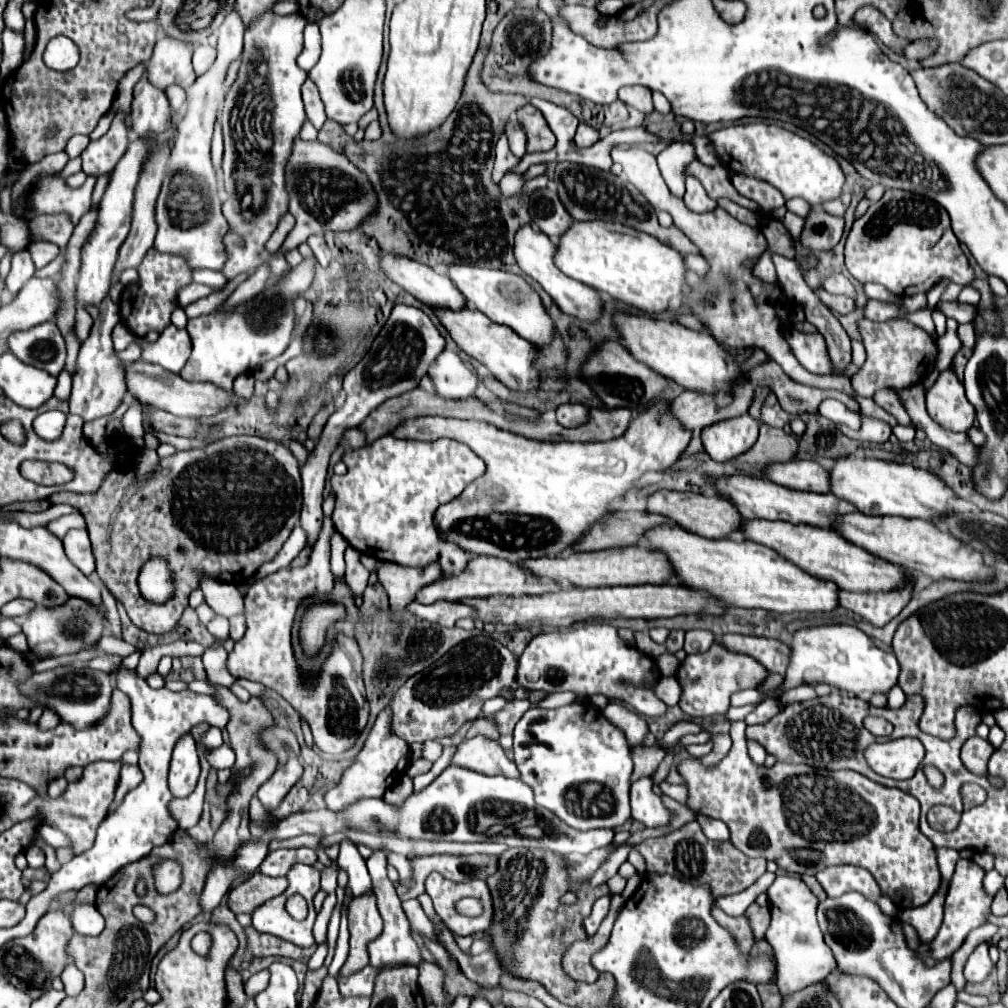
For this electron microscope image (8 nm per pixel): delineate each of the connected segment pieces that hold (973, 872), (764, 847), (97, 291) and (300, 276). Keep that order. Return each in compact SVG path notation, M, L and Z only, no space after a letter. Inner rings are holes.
M959 860L953 872L953 880L949 884L949 892L947 892L947 900L945 900L945 918L943 918L943 926L939 930L939 934L933 938L933 942L929 944L929 954L933 960L945 960L949 958L953 952L957 952L963 944L963 940L967 938L967 934L985 924L987 916L991 914L991 896L987 896L983 892L983 876L985 870L979 868L973 860Z
M731 722L733 746L729 754L715 766L705 766L701 758L683 758L677 772L683 776L689 800L687 806L695 814L723 820L731 830L731 844L745 856L761 856L775 860L779 868L793 874L815 874L833 864L855 864L869 870L881 892L893 900L899 910L917 908L931 900L941 884L935 846L919 830L919 802L915 796L881 786L863 774L851 770L817 770L805 764L775 764L771 768L755 766L747 754L747 724Z
M143 140L131 142L127 152L123 154L123 158L119 160L119 164L115 166L111 174L111 182L99 204L99 224L83 248L83 264L81 264L81 272L77 278L77 306L81 308L99 306L103 298L107 296L121 242L125 242L129 234L129 222L131 222L131 212L133 212L133 190L135 190L141 166L145 162L145 156L149 154L149 148L151 146Z
M305 258L297 268L293 268L285 278L281 278L277 284L265 288L261 294L257 294L255 298L231 308L229 312L213 312L207 316L199 316L199 318L189 318L187 322L187 332L191 336L191 344L193 344L193 352L185 364L185 368L181 370L181 378L187 382L209 382L225 392L231 392L233 388L233 380L239 374L245 372L253 372L257 366L261 366L263 362L277 358L285 352L285 348L289 346L291 340L291 332L295 328L297 322L297 312L295 312L295 298L299 294L303 294L315 276L315 258Z

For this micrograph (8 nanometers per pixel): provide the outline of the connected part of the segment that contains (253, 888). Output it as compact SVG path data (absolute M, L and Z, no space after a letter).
M253 874L249 880L237 884L229 896L229 908L239 914L251 914L257 906L265 904L269 898L275 898L287 890L287 878L269 878L263 874Z

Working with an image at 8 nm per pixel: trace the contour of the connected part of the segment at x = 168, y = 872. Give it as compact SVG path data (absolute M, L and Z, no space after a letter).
M161 860L153 866L155 890L159 894L171 894L181 886L181 864L177 860Z

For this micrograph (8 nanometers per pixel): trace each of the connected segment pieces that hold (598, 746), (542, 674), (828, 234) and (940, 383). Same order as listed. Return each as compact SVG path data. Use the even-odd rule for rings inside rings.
M573 702L557 710L531 708L517 722L513 732L513 762L519 770L519 778L533 788L535 802L553 812L567 826L577 830L595 828L619 828L631 818L629 808L629 778L633 772L631 746L615 724L611 724L601 710L589 702Z
M585 624L579 628L557 630L533 638L519 658L515 682L523 688L545 690L551 694L565 690L575 690L581 696L605 694L611 700L619 698L631 704L639 714L661 716L667 706L645 688L645 684L653 684L657 678L659 670L655 660L637 648L627 646L619 638L617 628L609 624Z
M813 210L805 220L805 228L799 240L811 252L829 250L841 240L843 228L845 220L841 216L831 216L825 210Z
M951 368L943 370L937 378L937 382L933 384L926 391L926 405L929 410L929 416L941 424L945 430L951 430L951 432L965 432L973 426L975 422L975 408L973 404L967 400L963 384L959 382L959 378L955 376L955 372Z

